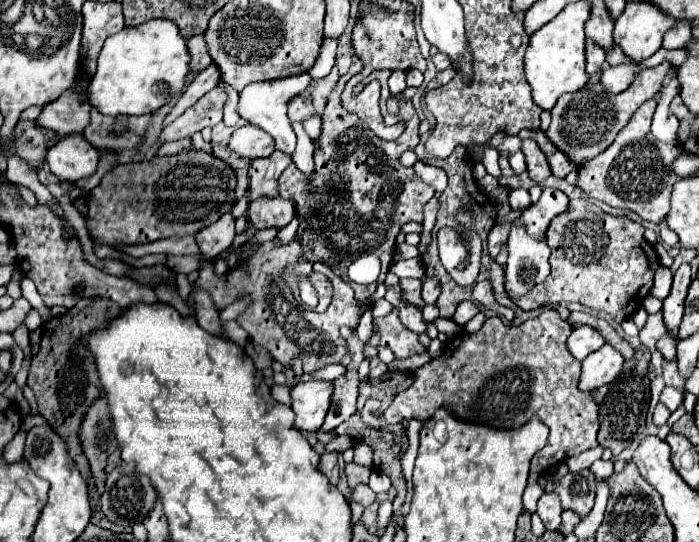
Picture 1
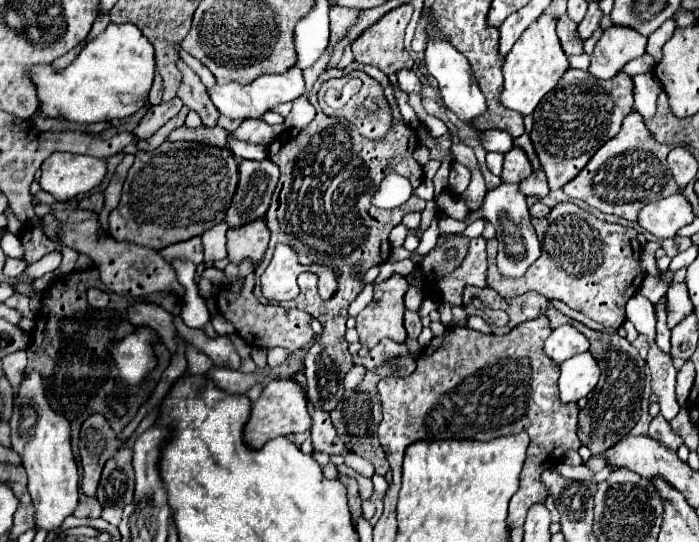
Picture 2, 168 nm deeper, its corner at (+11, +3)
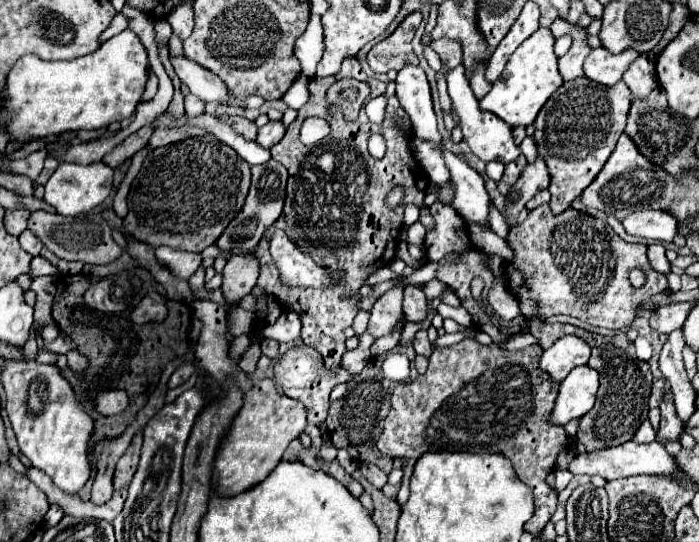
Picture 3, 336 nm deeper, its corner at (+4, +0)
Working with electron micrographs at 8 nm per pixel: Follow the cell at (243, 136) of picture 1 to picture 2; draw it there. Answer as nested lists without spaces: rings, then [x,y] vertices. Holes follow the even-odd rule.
[[[245,119],[239,129],[235,129],[231,135],[235,139],[247,141],[247,143],[261,143],[261,145],[271,145],[275,137],[285,129],[285,125],[267,125],[261,119]]]

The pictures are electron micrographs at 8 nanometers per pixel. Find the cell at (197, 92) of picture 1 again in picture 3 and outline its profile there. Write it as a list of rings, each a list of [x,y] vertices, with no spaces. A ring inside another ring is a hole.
[[[142,126],[136,134],[128,136],[128,138],[126,138],[122,144],[118,144],[108,156],[104,156],[102,162],[106,162],[108,166],[116,168],[116,166],[122,164],[124,160],[132,158],[138,150],[146,148],[146,146],[148,146],[148,140],[150,140],[152,134],[154,134],[154,128],[152,128],[152,126]]]

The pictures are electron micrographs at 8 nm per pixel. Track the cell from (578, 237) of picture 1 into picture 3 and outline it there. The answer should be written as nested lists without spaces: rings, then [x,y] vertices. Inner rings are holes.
[[[544,204],[532,210],[522,224],[514,226],[506,242],[514,252],[512,262],[504,268],[506,288],[520,302],[526,318],[534,314],[540,314],[540,318],[566,314],[592,326],[620,330],[632,324],[634,310],[640,304],[668,286],[666,276],[648,264],[644,244],[622,240],[604,220],[594,220],[574,208],[552,216],[548,204]],[[634,268],[650,274],[642,288],[630,284],[630,270]]]

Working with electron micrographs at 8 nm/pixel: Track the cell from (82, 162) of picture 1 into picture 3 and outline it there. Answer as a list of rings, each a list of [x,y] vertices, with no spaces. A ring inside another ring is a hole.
[[[60,162],[56,172],[46,182],[44,202],[54,206],[58,214],[78,216],[82,212],[96,208],[98,204],[102,204],[108,198],[112,190],[112,176],[114,176],[114,170],[104,162],[92,162],[88,166],[74,164],[74,162]]]

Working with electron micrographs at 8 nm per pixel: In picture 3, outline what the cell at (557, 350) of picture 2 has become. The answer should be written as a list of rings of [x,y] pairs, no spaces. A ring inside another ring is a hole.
[[[566,334],[558,338],[548,350],[544,350],[540,358],[540,368],[548,372],[556,382],[562,382],[572,368],[586,364],[588,358],[590,346],[582,338]]]

